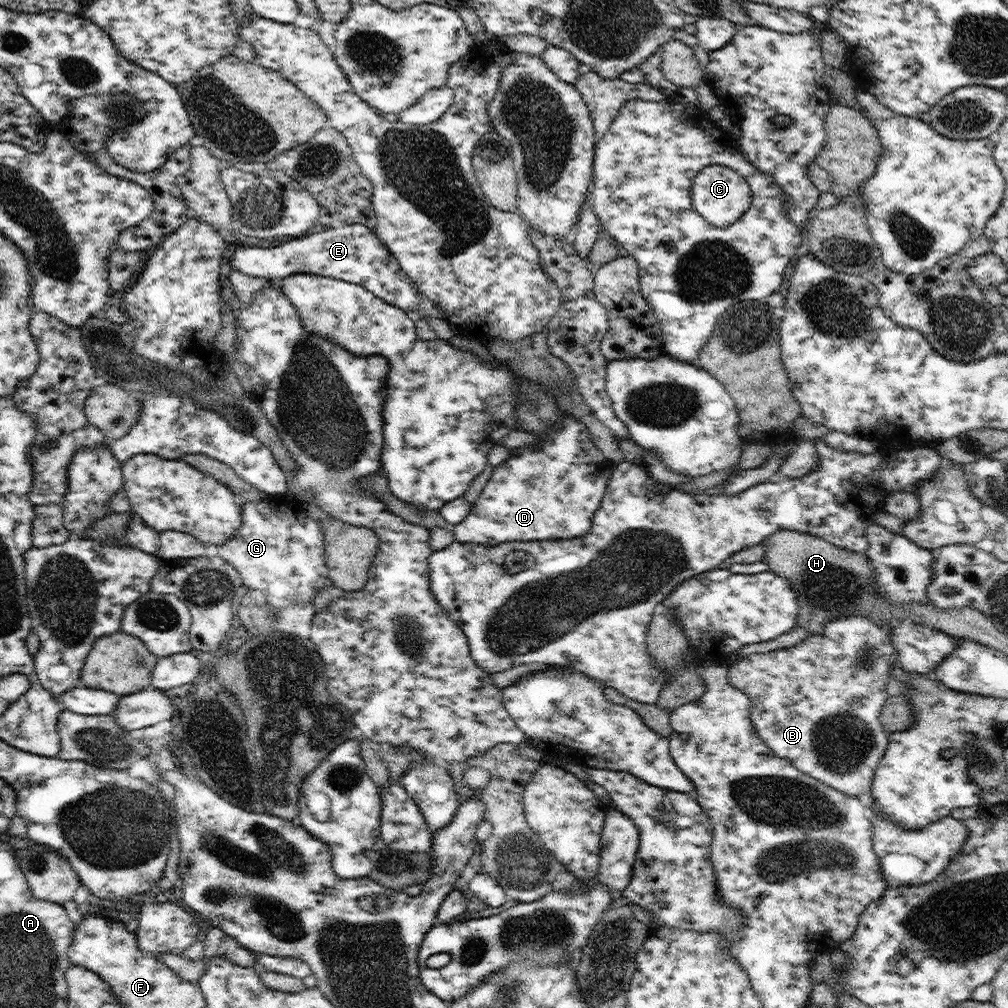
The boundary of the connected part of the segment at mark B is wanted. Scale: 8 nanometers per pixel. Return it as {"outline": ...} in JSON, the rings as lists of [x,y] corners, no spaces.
{"outline":[[[866,615],[832,620],[825,624],[820,634],[813,634],[789,648],[742,657],[730,664],[727,672],[730,684],[751,700],[752,724],[761,741],[776,756],[787,758],[800,773],[840,793],[865,800],[871,793],[873,772],[878,769],[889,743],[880,713],[889,699],[886,685],[893,678],[891,668],[898,663],[892,622],[877,623]]]}

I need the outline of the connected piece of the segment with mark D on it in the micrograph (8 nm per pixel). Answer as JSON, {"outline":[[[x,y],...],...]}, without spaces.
{"outline":[[[562,412],[560,420],[556,422],[556,426],[547,433],[539,435],[538,444],[534,446],[528,445],[517,449],[511,449],[508,460],[505,460],[499,467],[493,469],[492,476],[486,486],[483,488],[482,494],[479,494],[479,499],[471,505],[468,516],[458,524],[452,526],[453,535],[458,542],[471,542],[476,544],[483,544],[484,546],[496,546],[503,542],[512,541],[533,541],[533,540],[552,540],[552,539],[571,539],[574,537],[584,536],[590,529],[592,524],[592,517],[594,513],[601,507],[602,499],[604,498],[608,483],[612,474],[612,469],[615,463],[608,460],[604,453],[596,446],[592,440],[590,433],[586,430],[582,420],[574,418],[568,413]]]}

